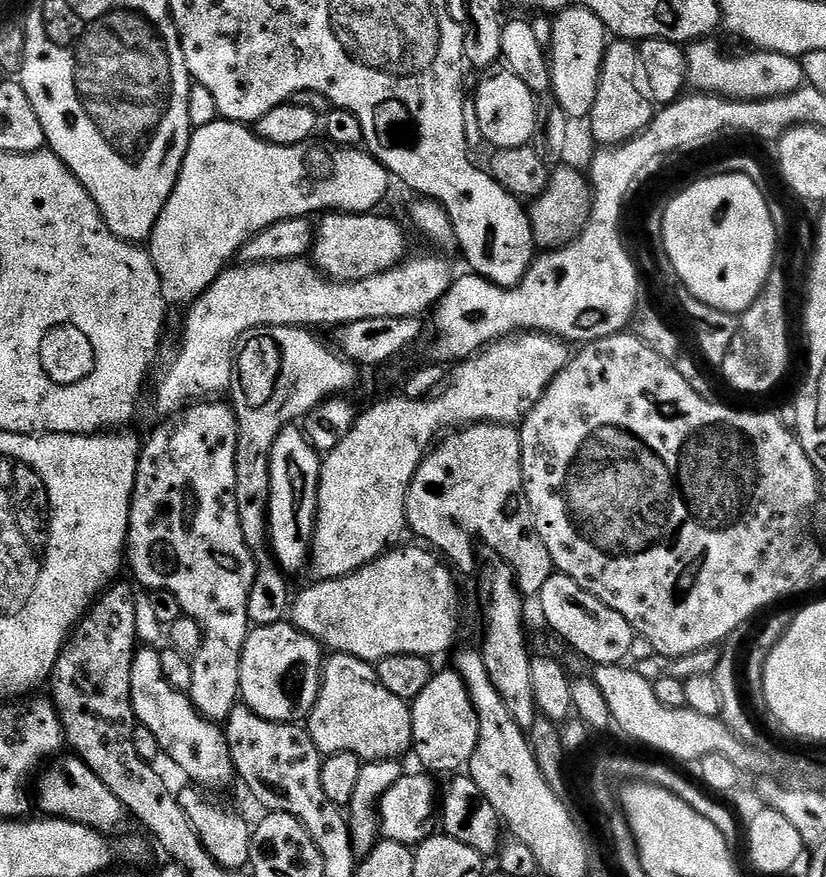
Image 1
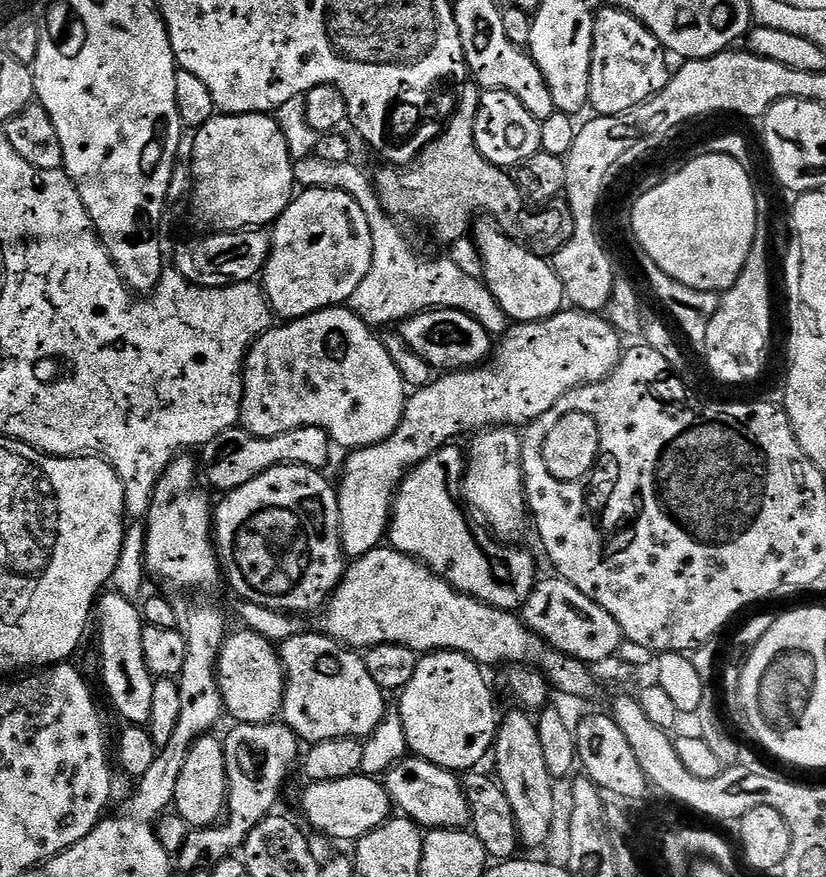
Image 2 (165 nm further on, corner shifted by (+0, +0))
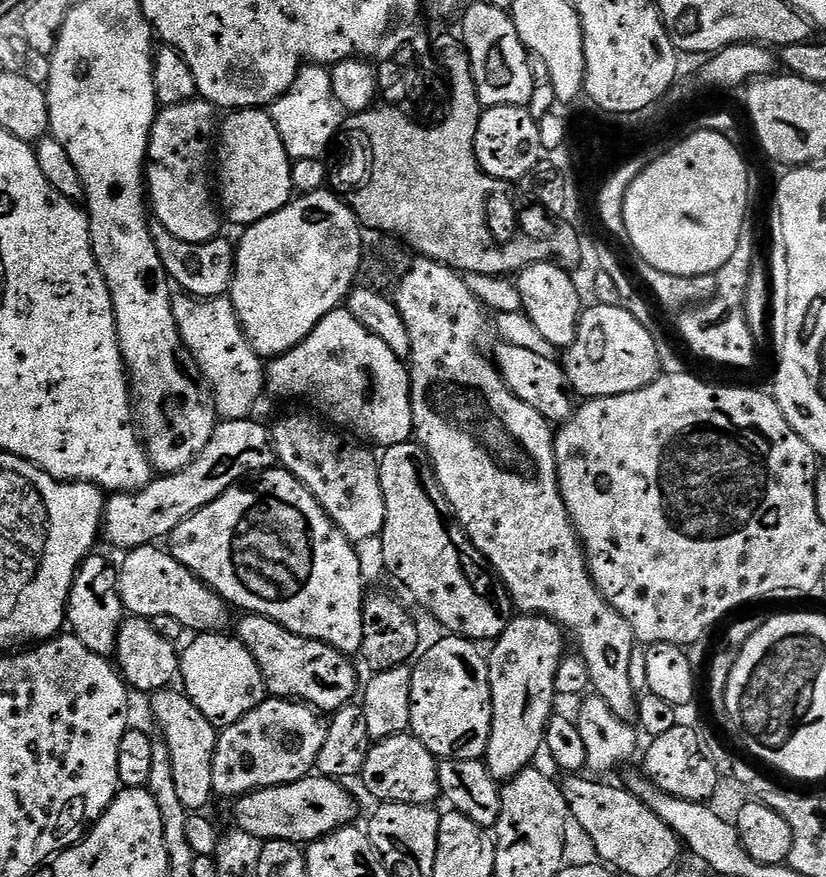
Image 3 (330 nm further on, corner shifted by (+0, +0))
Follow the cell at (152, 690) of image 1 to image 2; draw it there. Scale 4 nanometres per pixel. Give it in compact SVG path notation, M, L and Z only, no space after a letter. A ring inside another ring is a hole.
M108 590L99 597L94 609L94 632L100 635L100 676L108 691L108 700L116 712L129 725L147 725L150 718L150 694L154 679L142 654L142 634L146 625L141 612L133 601L115 590Z

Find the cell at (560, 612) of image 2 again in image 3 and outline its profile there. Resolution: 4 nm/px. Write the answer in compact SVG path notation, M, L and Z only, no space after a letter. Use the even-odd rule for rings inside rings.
M516 614L502 635L491 645L492 653L487 653L488 677L492 691L492 733L482 760L497 782L507 782L523 768L529 767L535 761L532 759L545 747L545 732L548 720L554 715L554 701L558 695L556 675L560 669L560 661L566 655L564 640L566 641L566 633L555 620L546 616Z

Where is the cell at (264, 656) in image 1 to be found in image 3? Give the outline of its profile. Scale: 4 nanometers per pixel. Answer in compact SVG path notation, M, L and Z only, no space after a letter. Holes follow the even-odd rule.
M219 632L196 634L191 639L180 658L179 679L184 680L183 691L210 723L217 726L233 724L261 704L266 698L262 670L241 640Z

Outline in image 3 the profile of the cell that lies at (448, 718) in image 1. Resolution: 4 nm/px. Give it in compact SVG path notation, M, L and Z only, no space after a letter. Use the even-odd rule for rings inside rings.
M455 634L445 637L433 648L425 647L412 668L410 732L420 739L432 756L441 761L480 760L488 749L488 739L492 733L488 661L473 641Z

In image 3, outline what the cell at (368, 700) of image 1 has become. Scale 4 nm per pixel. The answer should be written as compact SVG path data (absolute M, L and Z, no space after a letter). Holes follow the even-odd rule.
M249 612L247 614L241 615L241 620L237 622L236 629L234 629L234 635L237 640L241 640L243 644L246 646L246 650L250 650L250 654L255 660L258 662L258 666L262 670L262 678L264 679L264 686L265 689L273 697L276 698L295 698L324 714L331 714L337 712L341 706L344 704L351 704L353 703L354 697L352 696L355 694L357 695L358 692L358 684L356 688L356 668L354 665L351 664L349 657L345 655L345 653L339 652L334 646L330 646L329 644L323 644L322 642L318 642L317 640L311 640L310 638L302 638L298 634L294 634L293 632L287 632L284 627L281 626L278 622L274 622L270 618L266 618L265 616L259 616L256 612Z

